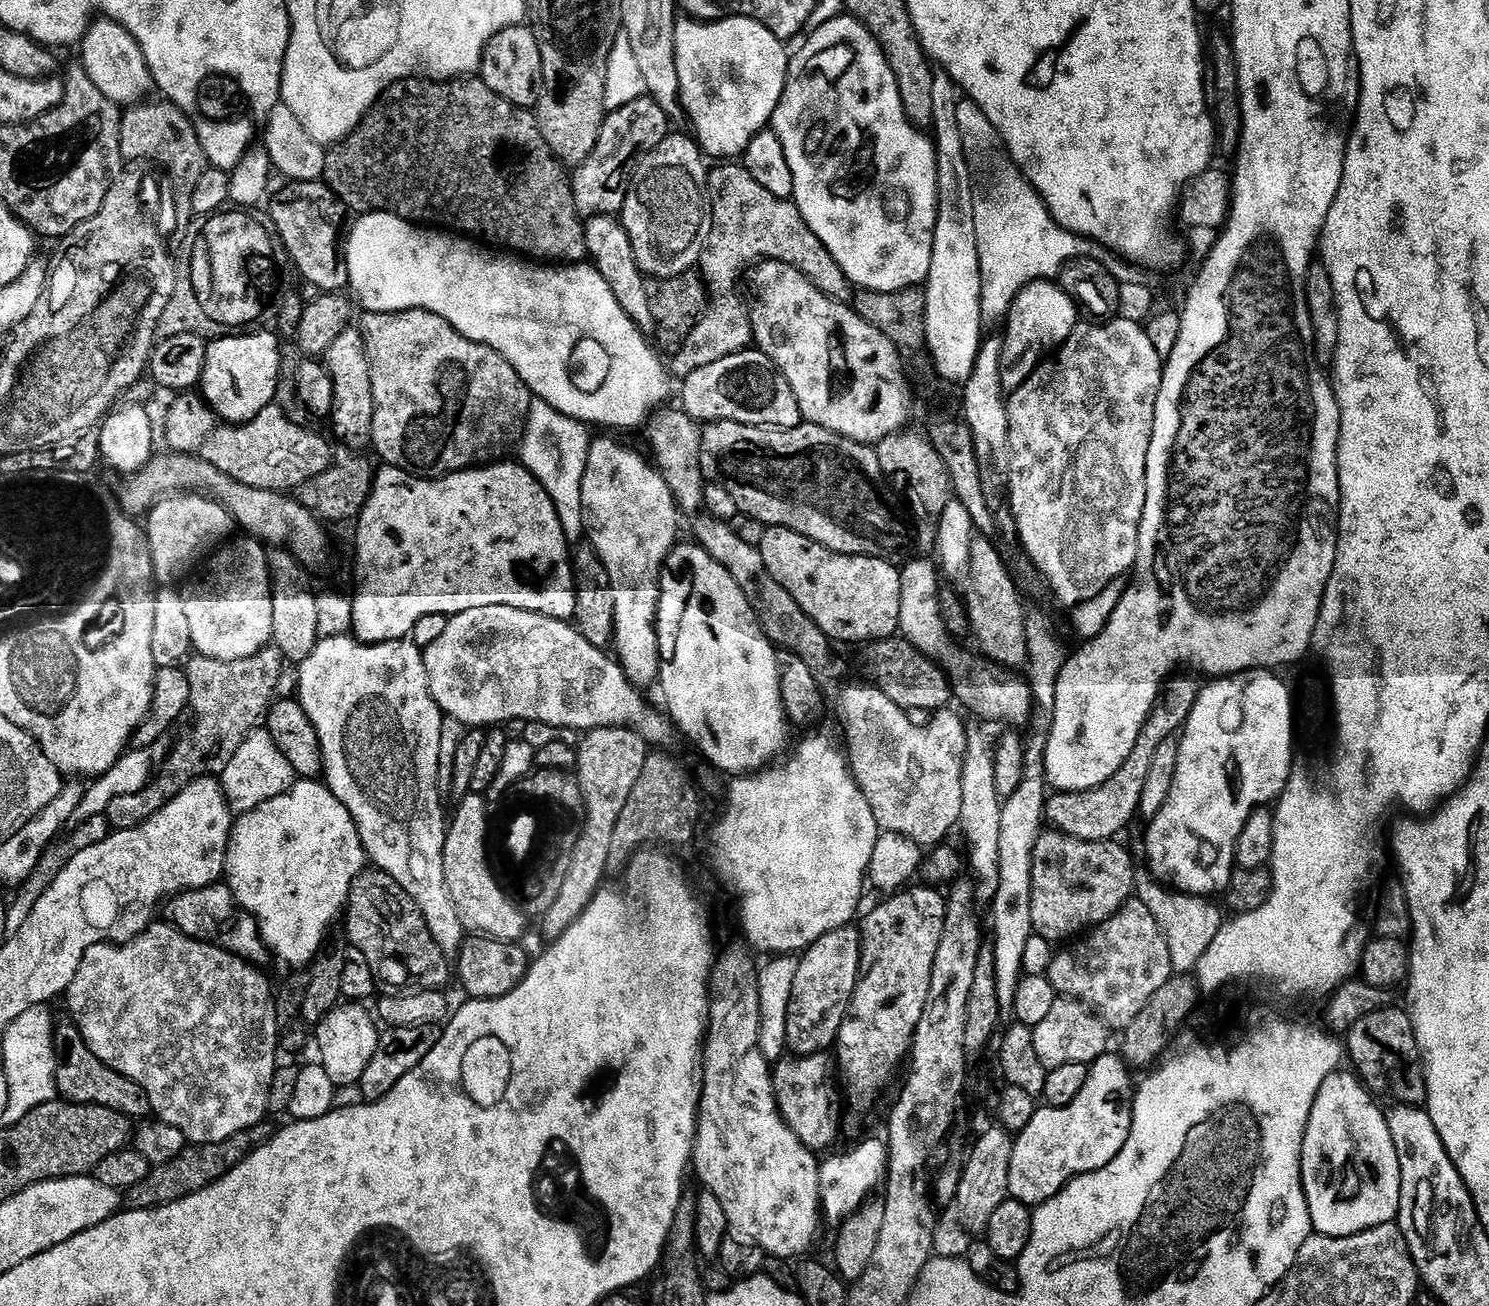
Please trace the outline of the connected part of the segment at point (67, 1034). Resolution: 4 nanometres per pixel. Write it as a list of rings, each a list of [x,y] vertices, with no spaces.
[[[62,1019],[55,1025],[57,1062],[56,1086],[59,1095],[73,1104],[97,1104],[120,1112],[123,1116],[137,1118],[153,1111],[152,1096],[138,1082],[134,1082],[107,1063],[88,1045],[83,1027]]]

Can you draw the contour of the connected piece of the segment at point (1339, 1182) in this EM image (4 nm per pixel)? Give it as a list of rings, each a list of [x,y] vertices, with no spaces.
[[[1337,1070],[1322,1086],[1310,1114],[1304,1139],[1304,1193],[1312,1215],[1312,1227],[1321,1236],[1353,1236],[1383,1224],[1393,1223],[1402,1212],[1400,1195],[1404,1175],[1400,1151],[1391,1136],[1385,1109],[1375,1104],[1373,1093],[1364,1087],[1359,1075]]]

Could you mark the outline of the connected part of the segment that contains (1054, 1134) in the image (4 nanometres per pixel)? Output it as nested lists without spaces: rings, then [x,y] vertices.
[[[1109,1054],[1091,1065],[1082,1094],[1065,1108],[1040,1106],[1030,1124],[1019,1129],[1013,1146],[1007,1195],[1029,1206],[1054,1198],[1076,1176],[1110,1163],[1132,1133],[1134,1080],[1125,1061]]]

